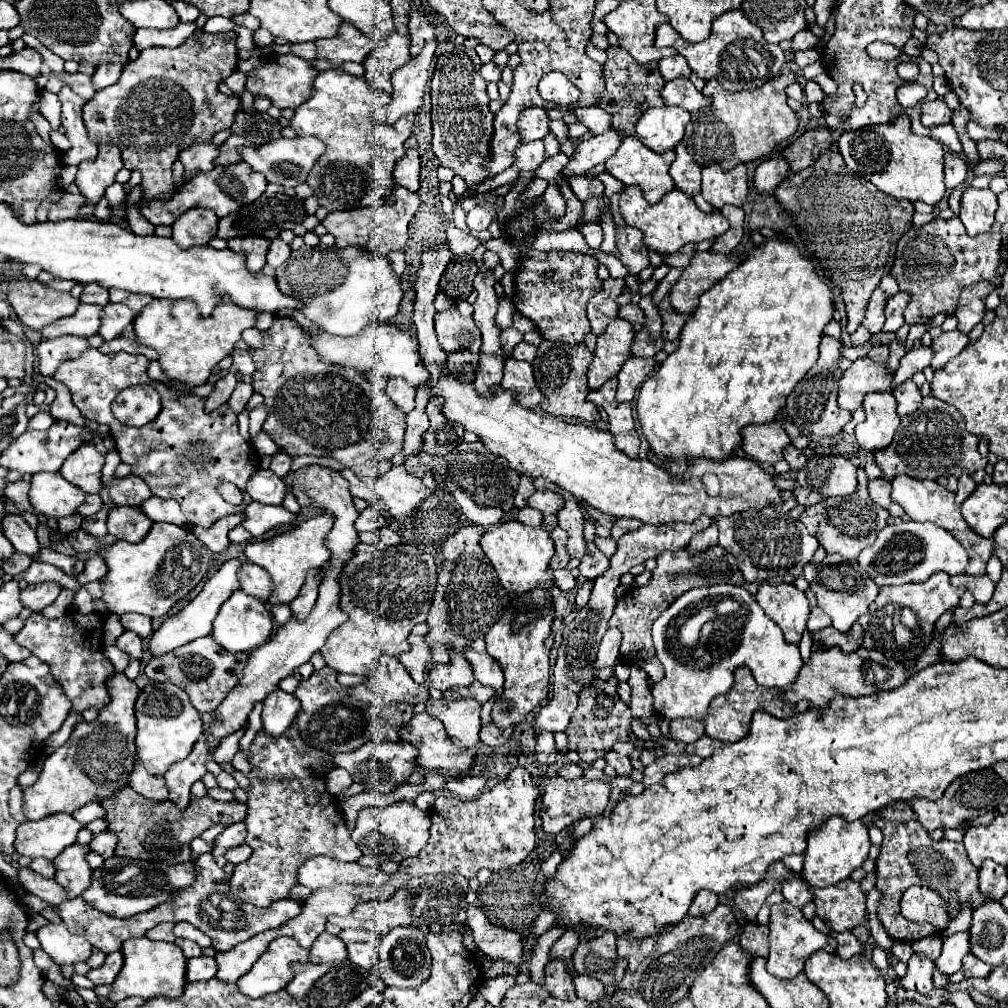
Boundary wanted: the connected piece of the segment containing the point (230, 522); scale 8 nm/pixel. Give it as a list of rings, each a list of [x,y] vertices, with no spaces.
[[[233,514],[233,516],[225,516],[221,520],[217,520],[213,526],[209,528],[201,528],[201,526],[193,526],[191,532],[213,552],[223,552],[229,544],[227,540],[227,532],[235,526],[239,526],[239,522],[243,520],[243,514]]]

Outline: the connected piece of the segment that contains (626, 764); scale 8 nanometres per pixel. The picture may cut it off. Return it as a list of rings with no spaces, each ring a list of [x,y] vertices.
[[[609,750],[609,754],[605,754],[605,760],[609,766],[613,766],[617,770],[619,776],[629,776],[631,774],[631,762],[627,756],[617,754],[615,750]]]

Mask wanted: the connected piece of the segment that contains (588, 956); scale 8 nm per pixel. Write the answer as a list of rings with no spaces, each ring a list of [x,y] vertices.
[[[585,926],[579,930],[579,946],[577,952],[573,954],[573,966],[581,974],[593,974],[599,978],[605,986],[607,984],[617,984],[623,978],[623,972],[627,968],[625,960],[617,958],[615,950],[615,934],[605,932],[603,936],[597,938],[587,938]]]

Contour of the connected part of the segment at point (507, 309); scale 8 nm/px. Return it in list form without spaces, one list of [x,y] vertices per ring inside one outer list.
[[[503,296],[499,312],[497,312],[497,322],[499,322],[501,330],[505,330],[505,328],[509,328],[513,324],[513,314],[515,314],[515,306],[511,304],[511,298]]]

